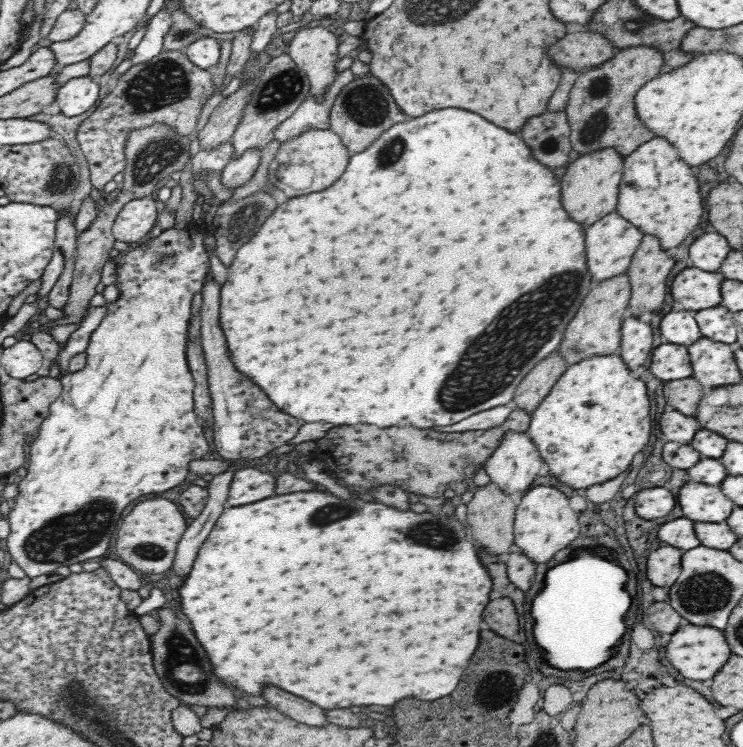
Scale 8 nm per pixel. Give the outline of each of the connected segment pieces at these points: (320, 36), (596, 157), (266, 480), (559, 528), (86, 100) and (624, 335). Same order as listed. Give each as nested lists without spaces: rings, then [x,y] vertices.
[[[314,24],[303,29],[293,28],[287,44],[289,56],[309,78],[312,100],[316,103],[321,103],[328,87],[334,82],[339,73],[335,67],[336,63],[340,60],[337,57],[338,37],[326,28],[321,28],[320,25]]]
[[[600,150],[579,156],[568,164],[562,178],[562,206],[570,218],[584,228],[598,222],[616,208],[624,158],[616,150]]]
[[[252,467],[240,468],[236,471],[231,485],[227,506],[239,507],[275,495],[276,476]]]
[[[536,486],[523,495],[512,524],[514,544],[534,565],[546,564],[554,558],[554,554],[570,546],[570,543],[578,538],[578,516],[570,508],[569,499],[555,487]]]
[[[90,76],[69,79],[56,92],[55,102],[64,116],[78,116],[98,102],[98,84]]]
[[[627,315],[623,319],[620,334],[621,347],[618,355],[630,366],[630,371],[636,370],[647,358],[650,359],[653,353],[652,328],[650,324],[641,322],[638,317]]]

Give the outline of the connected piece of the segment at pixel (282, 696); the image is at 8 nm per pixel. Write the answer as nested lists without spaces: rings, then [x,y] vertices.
[[[266,688],[263,690],[263,697],[278,712],[298,723],[313,727],[323,727],[330,723],[322,708],[318,708],[316,704],[308,704],[308,700],[300,700],[300,696],[292,696],[280,688]]]

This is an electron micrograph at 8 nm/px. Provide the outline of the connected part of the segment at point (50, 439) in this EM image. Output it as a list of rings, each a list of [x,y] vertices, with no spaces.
[[[190,223],[183,230],[162,231],[158,238],[145,244],[142,241],[130,248],[120,257],[117,278],[117,286],[121,296],[114,303],[107,304],[106,318],[97,326],[91,334],[88,348],[85,350],[88,355],[88,364],[84,369],[67,373],[59,378],[63,387],[60,398],[52,401],[48,415],[41,423],[40,429],[30,440],[30,463],[26,475],[15,479],[18,486],[18,497],[11,502],[12,509],[6,517],[10,525],[10,533],[6,539],[7,552],[10,553],[12,562],[15,562],[26,573],[28,579],[35,579],[44,574],[54,574],[56,568],[60,566],[72,566],[76,562],[83,563],[92,559],[101,560],[102,556],[110,548],[110,538],[117,530],[117,523],[130,502],[134,502],[140,496],[146,494],[161,494],[175,488],[187,477],[188,464],[192,460],[202,459],[208,452],[208,442],[204,439],[204,430],[201,422],[194,412],[193,390],[195,383],[192,382],[192,374],[186,360],[186,338],[188,338],[188,318],[190,318],[190,308],[192,308],[192,296],[202,290],[204,286],[204,276],[211,270],[210,257],[208,251],[204,249],[204,233],[200,227]]]

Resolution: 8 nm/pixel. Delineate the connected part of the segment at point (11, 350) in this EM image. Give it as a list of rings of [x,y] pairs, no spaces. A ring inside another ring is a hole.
[[[18,341],[3,350],[1,364],[12,379],[24,380],[42,367],[43,356],[30,341]]]

